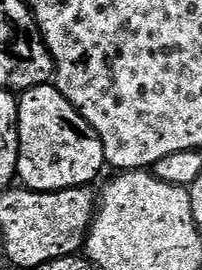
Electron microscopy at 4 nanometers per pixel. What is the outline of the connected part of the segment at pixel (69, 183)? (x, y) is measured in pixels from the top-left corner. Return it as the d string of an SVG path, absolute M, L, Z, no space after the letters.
M57 85L34 86L18 98L17 181L25 189L52 192L90 186L106 166L102 138L88 125Z

